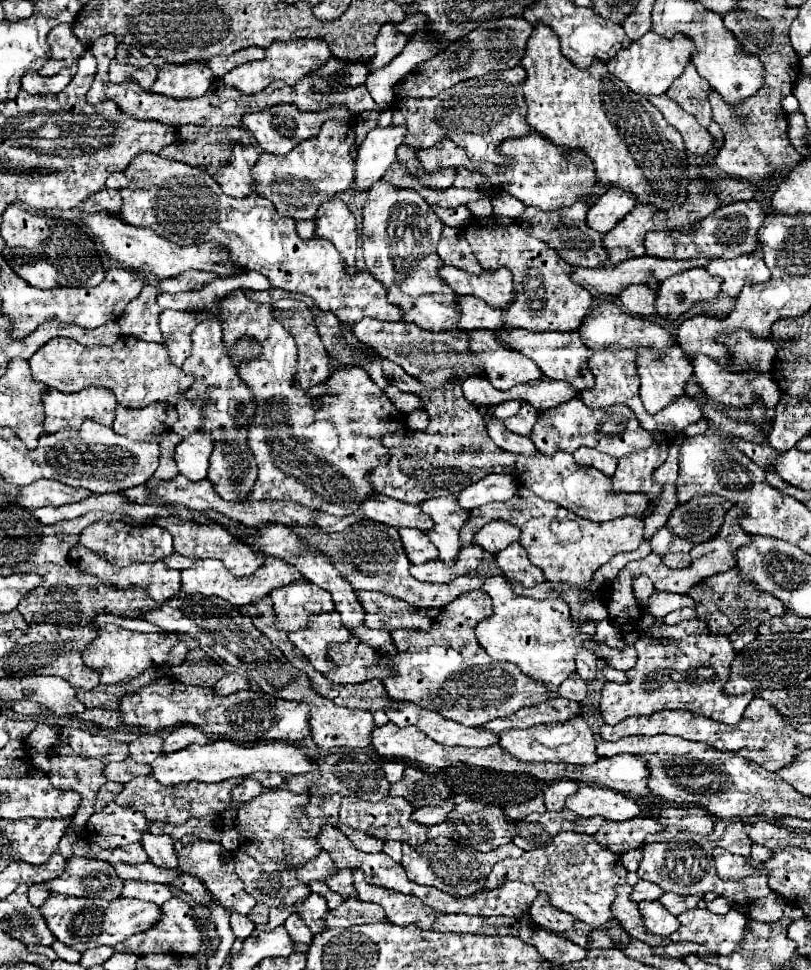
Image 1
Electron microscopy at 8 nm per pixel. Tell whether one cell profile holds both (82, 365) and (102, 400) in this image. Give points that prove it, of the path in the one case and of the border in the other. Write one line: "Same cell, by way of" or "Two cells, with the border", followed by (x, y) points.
Two cells, with the border (48, 388), (56, 389), (63, 393), (79, 393), (79, 391), (83, 391), (87, 387), (104, 387), (109, 391), (113, 391), (118, 404)

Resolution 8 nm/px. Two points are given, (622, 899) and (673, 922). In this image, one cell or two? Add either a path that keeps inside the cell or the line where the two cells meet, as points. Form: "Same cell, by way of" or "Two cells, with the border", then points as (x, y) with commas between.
Two cells, with the border (638, 904), (644, 928), (647, 928), (649, 933), (654, 933), (664, 938), (671, 937)

